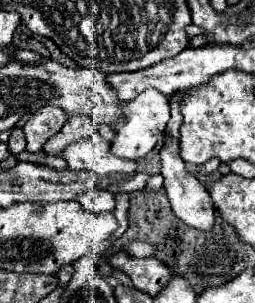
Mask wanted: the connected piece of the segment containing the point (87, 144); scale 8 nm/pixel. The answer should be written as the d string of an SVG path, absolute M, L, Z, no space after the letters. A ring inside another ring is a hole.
M100 133L70 143L68 147L64 147L60 157L68 163L70 169L88 169L94 171L96 175L106 175L106 173L134 175L138 171L136 161L128 161L112 155L110 143Z

